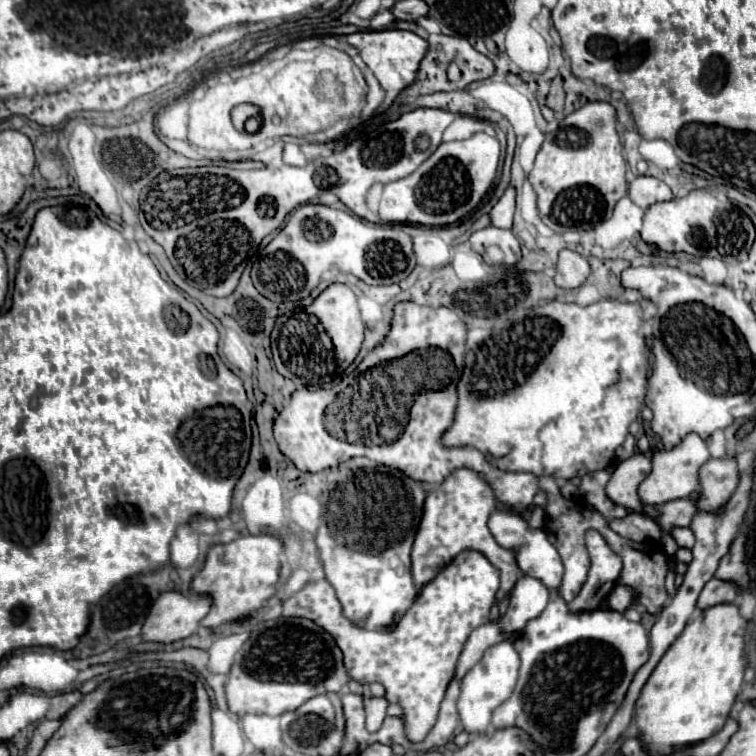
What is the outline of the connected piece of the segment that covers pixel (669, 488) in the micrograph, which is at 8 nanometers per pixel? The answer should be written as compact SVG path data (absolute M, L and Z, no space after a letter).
M689 433L679 445L675 445L675 449L655 453L653 455L653 471L643 481L643 485L639 485L641 501L647 505L663 505L673 499L689 497L691 493L695 493L699 489L699 469L709 457L711 455L709 455L707 443L697 433Z

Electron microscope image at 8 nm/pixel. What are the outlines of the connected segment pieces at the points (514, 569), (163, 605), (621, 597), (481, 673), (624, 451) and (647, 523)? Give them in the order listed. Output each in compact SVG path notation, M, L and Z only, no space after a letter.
M467 467L455 469L441 483L439 489L431 491L427 495L427 501L423 507L423 519L417 529L413 551L411 551L411 563L413 563L411 571L413 571L417 589L421 589L427 581L431 581L435 577L435 573L439 573L439 569L443 569L461 551L475 549L475 551L483 553L501 571L501 587L497 593L497 601L501 601L509 593L509 589L515 585L521 571L515 561L515 551L501 547L493 539L493 535L487 527L487 521L489 521L491 513L495 513L495 511L497 511L497 497L493 493L491 485L485 481L485 477L481 473L467 469Z
M165 591L157 597L157 601L153 603L147 621L143 625L143 641L161 641L161 643L173 643L179 639L185 639L189 635L193 635L199 627L199 621L209 613L213 605L213 597L209 593L201 595L197 591L189 591L189 593L181 593L181 591Z
M617 585L617 587L613 589L613 593L609 595L609 607L611 607L613 611L623 613L631 603L633 603L633 591L627 589L627 587L623 587L623 585Z
M503 641L499 645L493 645L485 651L481 661L471 667L465 677L461 679L461 695L459 695L459 717L467 733L485 733L491 723L491 711L499 707L507 697L511 697L519 673L519 655L513 649L511 641Z
M629 435L629 437L625 439L625 443L617 449L617 459L619 459L619 461L623 461L623 459L631 457L633 453L635 453L635 437L633 437L633 435Z
M629 511L627 517L609 521L609 527L611 527L615 533L619 533L621 537L627 537L627 539L637 541L637 543L659 541L659 539L661 539L661 529L659 529L659 525L657 525L649 515L639 513L639 511Z

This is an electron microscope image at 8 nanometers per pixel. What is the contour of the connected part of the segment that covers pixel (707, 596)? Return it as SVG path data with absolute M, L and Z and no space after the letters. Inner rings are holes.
M711 579L705 583L701 595L699 595L699 601L697 601L697 607L699 609L707 609L711 605L717 605L719 601L731 601L735 603L737 597L741 595L741 591L735 587L735 583L731 581L721 581L721 579Z

